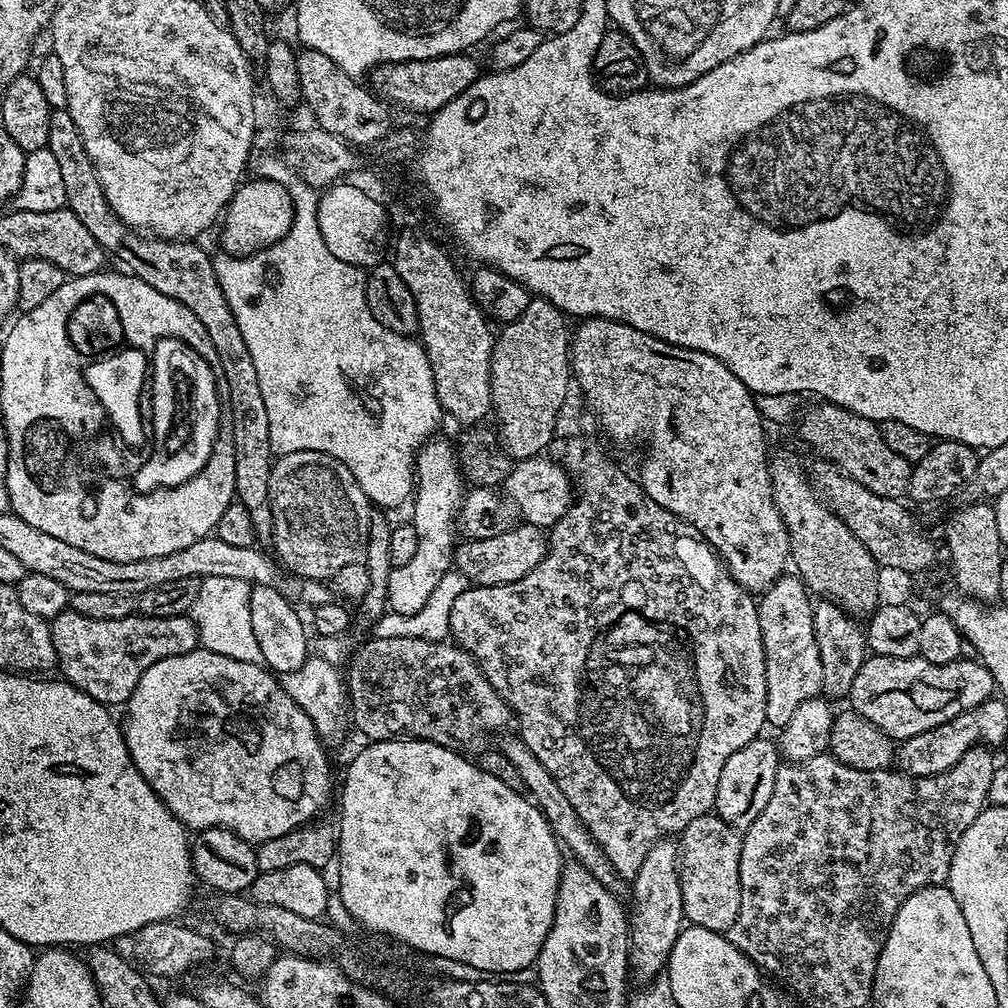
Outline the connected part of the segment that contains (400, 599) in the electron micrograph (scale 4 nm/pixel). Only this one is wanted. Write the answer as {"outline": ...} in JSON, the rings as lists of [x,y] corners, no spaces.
{"outline":[[[429,438],[416,453],[414,469],[414,499],[411,501],[410,523],[418,534],[418,551],[406,566],[390,570],[388,583],[388,606],[397,616],[413,616],[426,606],[430,590],[442,582],[442,578],[453,567],[454,553],[458,543],[456,514],[464,499],[466,481],[456,463],[454,444],[448,440]]]}

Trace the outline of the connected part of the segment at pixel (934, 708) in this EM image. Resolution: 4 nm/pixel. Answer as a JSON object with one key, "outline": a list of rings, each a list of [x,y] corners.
{"outline":[[[869,655],[848,691],[851,711],[874,722],[894,742],[934,730],[934,726],[942,726],[942,722],[950,722],[950,718],[958,718],[958,714],[993,699],[997,686],[990,670],[972,660],[961,658],[949,664],[931,664],[919,655],[910,658]]]}

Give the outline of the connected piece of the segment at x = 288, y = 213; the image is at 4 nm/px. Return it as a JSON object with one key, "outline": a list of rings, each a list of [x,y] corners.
{"outline":[[[263,178],[250,180],[236,189],[222,216],[221,249],[227,255],[242,257],[266,248],[281,240],[293,224],[293,200],[287,187]]]}

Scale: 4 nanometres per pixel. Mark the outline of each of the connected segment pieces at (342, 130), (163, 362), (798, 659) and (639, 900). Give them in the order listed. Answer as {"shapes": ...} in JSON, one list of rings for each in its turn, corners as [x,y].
{"shapes":[[[[313,48],[296,52],[296,69],[300,83],[300,100],[312,111],[315,123],[324,131],[337,135],[353,146],[371,146],[387,134],[394,121],[388,117],[389,105],[371,87],[364,88],[359,79],[347,76],[326,54]]],[[[166,336],[156,341],[150,349],[150,394],[152,390],[152,424],[150,420],[150,446],[152,453],[148,461],[130,476],[130,484],[137,492],[157,492],[159,488],[173,488],[198,474],[210,458],[210,450],[216,441],[216,431],[220,425],[221,393],[218,378],[200,355],[186,342]]],[[[785,574],[759,593],[756,609],[766,658],[766,721],[779,730],[790,722],[802,702],[817,699],[824,690],[812,617],[814,600],[799,575]]],[[[665,838],[650,845],[650,854],[642,862],[638,874],[630,882],[630,931],[628,934],[628,967],[644,978],[656,978],[665,971],[674,942],[680,929],[685,927],[680,885],[680,854],[675,839]]]]}

